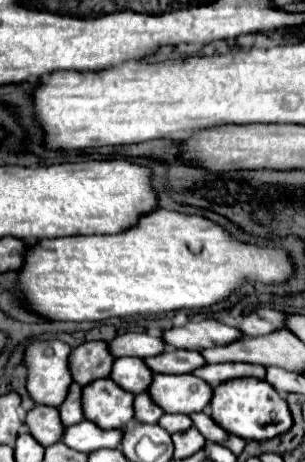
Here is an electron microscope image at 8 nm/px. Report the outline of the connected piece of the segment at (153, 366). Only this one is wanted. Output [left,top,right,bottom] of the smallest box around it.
[145,348,205,374]

